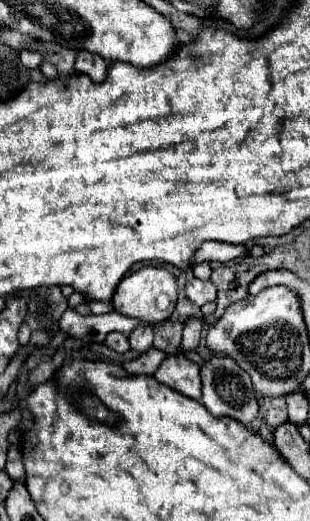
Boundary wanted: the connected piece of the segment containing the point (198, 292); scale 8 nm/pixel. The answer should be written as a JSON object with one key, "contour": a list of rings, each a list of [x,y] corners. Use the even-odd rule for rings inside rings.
{"contour":[[[191,279],[187,285],[185,285],[185,295],[191,303],[195,305],[205,305],[209,301],[215,301],[217,297],[217,289],[211,281],[201,281],[201,279]]]}

